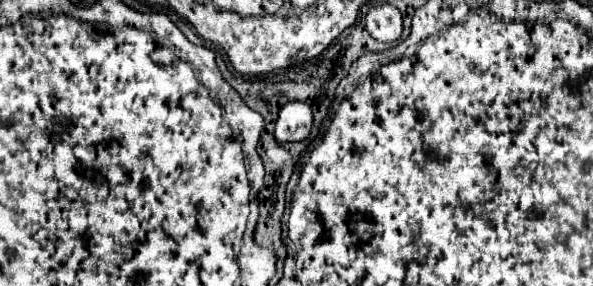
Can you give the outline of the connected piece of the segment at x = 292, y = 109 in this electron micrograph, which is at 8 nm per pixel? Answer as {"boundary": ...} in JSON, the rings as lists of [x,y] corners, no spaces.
{"boundary":[[[287,102],[279,110],[273,136],[279,144],[305,140],[313,126],[313,112],[305,102]]]}

